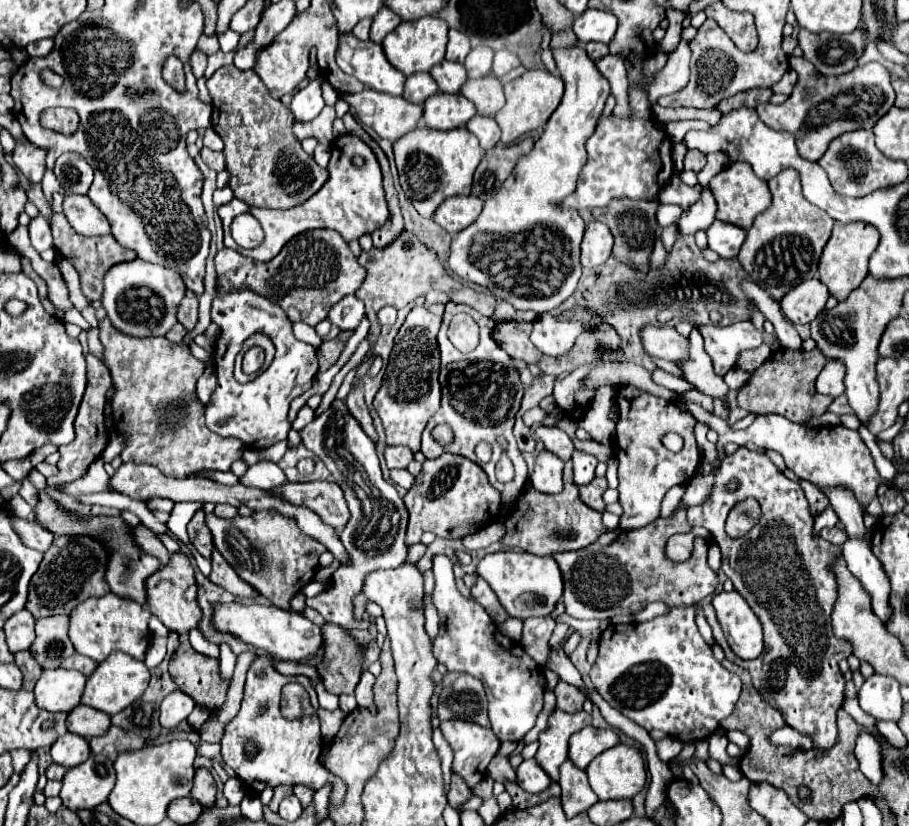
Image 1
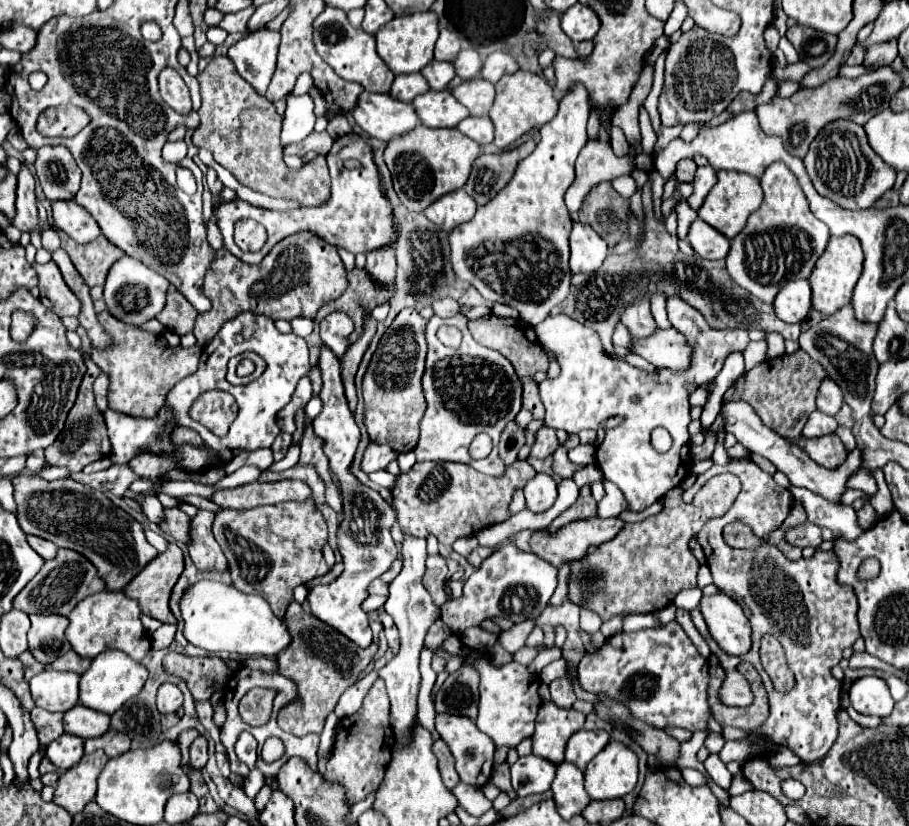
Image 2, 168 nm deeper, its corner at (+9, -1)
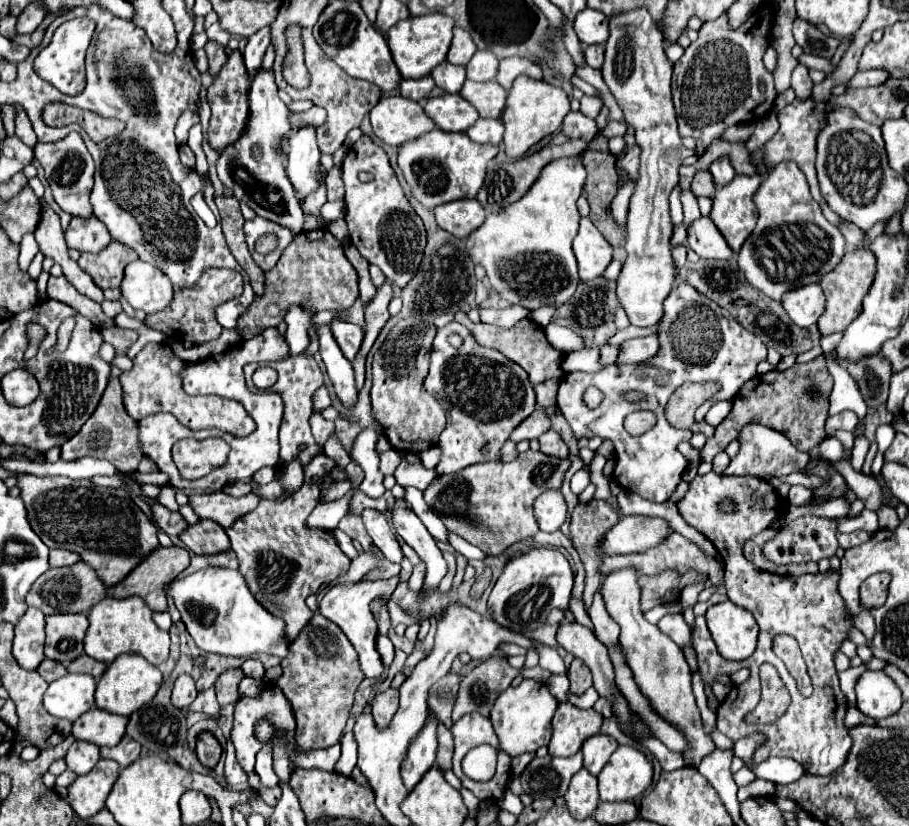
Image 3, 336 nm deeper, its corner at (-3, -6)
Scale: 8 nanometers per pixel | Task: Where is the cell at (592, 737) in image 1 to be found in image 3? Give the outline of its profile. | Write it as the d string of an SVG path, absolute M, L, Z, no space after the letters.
M595 734L591 738L587 738L583 742L583 766L593 774L597 776L603 766L607 764L609 756L613 754L613 750L617 748L617 740L613 736L605 736L605 734Z

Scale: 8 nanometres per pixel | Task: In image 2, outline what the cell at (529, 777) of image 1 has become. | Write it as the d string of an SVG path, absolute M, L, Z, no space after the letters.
M537 755L519 757L517 763L511 765L513 789L519 797L527 797L533 793L545 793L551 787L557 765L547 759L539 759Z

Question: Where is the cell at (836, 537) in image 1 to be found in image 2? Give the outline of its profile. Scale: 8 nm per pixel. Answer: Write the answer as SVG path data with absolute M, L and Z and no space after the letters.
M799 523L795 525L793 529L785 531L785 541L799 547L799 549L805 549L805 547L813 547L817 549L821 545L821 527L817 527L815 523Z

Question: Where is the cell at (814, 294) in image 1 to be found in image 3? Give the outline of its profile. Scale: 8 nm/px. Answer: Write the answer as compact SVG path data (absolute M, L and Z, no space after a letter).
M809 284L803 288L795 288L783 296L783 308L787 310L789 318L801 326L809 328L813 326L821 312L825 310L825 298L819 284Z

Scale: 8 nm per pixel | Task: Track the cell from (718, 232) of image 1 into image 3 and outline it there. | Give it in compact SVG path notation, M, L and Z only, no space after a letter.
M699 218L687 228L687 244L691 250L705 260L729 260L733 258L733 250L727 240L721 236L711 218Z

